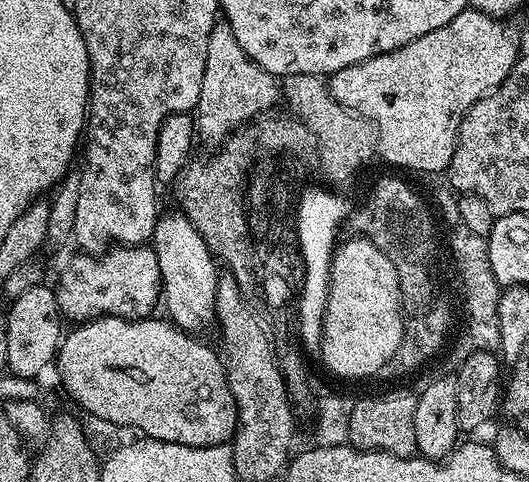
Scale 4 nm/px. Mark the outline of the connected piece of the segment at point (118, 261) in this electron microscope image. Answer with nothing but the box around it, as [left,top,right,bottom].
[56,246,162,322]

